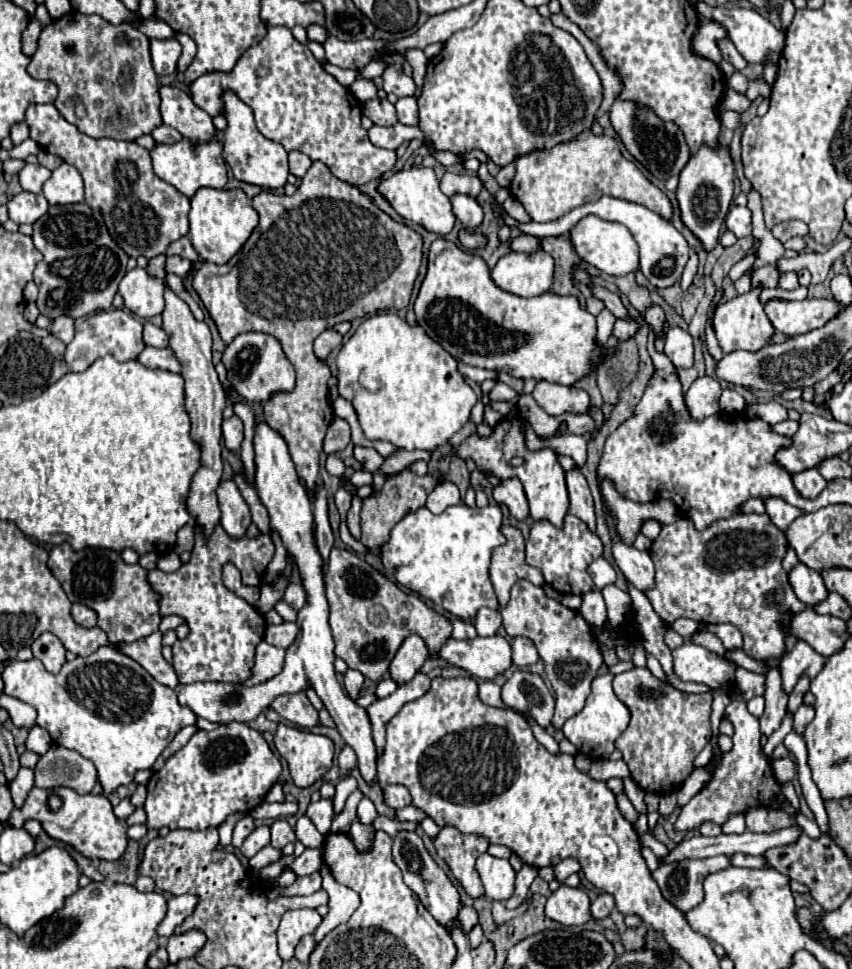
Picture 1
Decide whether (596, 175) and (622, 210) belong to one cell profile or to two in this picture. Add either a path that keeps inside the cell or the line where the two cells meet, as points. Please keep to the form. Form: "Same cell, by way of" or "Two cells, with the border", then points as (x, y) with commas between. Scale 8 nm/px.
Two cells, with the border (592, 202), (599, 200), (602, 196), (612, 196), (612, 198), (621, 198), (622, 200), (628, 200), (628, 202), (635, 202), (636, 204), (641, 204)

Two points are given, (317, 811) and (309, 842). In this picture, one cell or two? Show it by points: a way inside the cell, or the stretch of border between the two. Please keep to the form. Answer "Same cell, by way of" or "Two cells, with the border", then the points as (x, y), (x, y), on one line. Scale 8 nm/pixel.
Two cells, with the border (305, 815), (308, 818), (310, 818), (310, 820), (314, 823), (316, 830), (325, 835)

